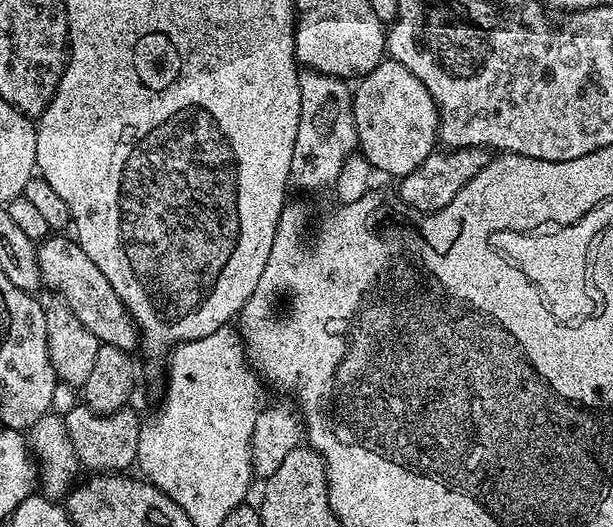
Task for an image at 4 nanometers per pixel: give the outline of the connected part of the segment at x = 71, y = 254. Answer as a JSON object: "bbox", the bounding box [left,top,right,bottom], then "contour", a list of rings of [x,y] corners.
{"bbox":[36,233,141,353],"contour":[[[56,233],[49,234],[36,249],[36,264],[40,270],[40,282],[45,288],[57,291],[57,296],[62,297],[62,302],[72,310],[74,317],[98,337],[103,345],[109,343],[118,349],[129,353],[135,352],[141,346],[141,330],[132,319],[132,314],[124,307],[124,302],[114,293],[110,281],[106,281],[102,269],[86,257],[86,253],[80,248],[75,238],[63,239]]]}

